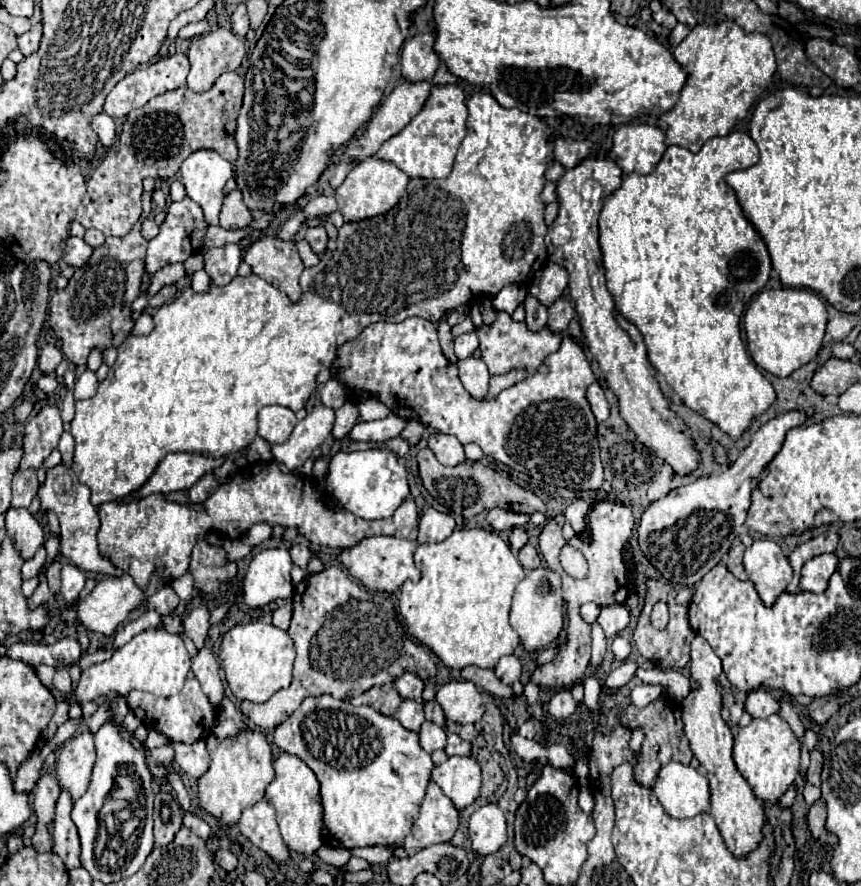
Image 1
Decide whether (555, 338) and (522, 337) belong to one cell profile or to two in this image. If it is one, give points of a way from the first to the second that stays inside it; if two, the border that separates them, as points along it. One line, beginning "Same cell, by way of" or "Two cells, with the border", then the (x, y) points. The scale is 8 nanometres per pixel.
Same cell, by way of (539, 343)

